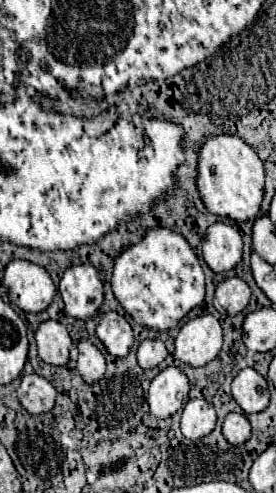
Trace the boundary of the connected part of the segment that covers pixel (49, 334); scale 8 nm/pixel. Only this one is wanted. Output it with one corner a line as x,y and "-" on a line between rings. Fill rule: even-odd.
44,321
36,329
36,343
38,343
38,355
48,365
66,365
70,359
70,347
72,339
58,321

